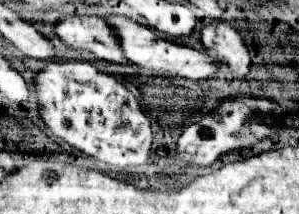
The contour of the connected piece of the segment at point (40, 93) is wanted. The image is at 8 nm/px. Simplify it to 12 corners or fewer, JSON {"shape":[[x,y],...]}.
{"shape":[[90,61],[32,79],[42,121],[118,169],[152,131],[138,99]]}

